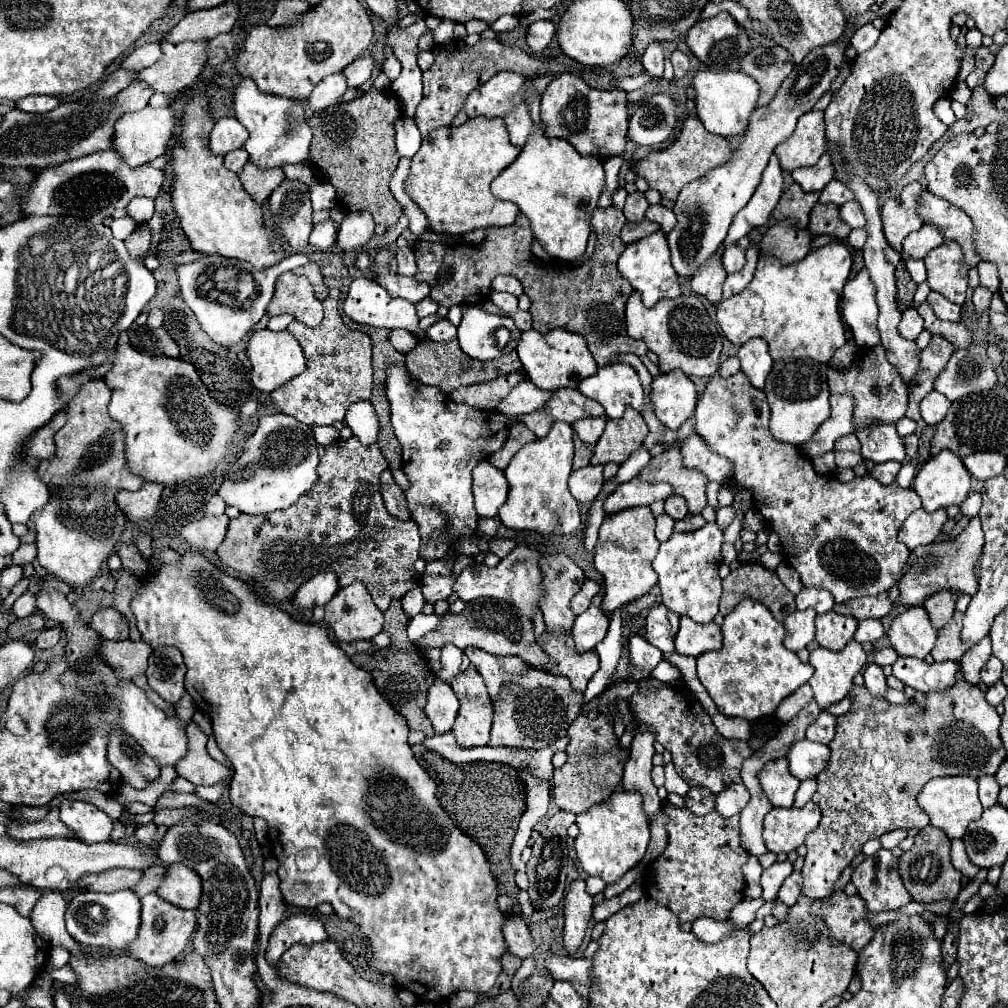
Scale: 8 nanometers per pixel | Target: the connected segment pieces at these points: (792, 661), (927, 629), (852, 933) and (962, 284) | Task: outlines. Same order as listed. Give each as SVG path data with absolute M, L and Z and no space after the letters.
M741 601L723 621L723 647L719 651L703 653L697 657L697 675L711 699L715 701L717 709L725 717L741 717L747 721L755 721L759 717L771 715L777 705L791 693L797 691L801 685L805 685L813 677L811 665L805 665L799 661L797 653L783 647L785 627L775 621L771 611L763 607L759 601Z
M923 607L911 609L913 611L905 611L893 619L889 627L889 641L899 657L925 659L935 645L937 631L931 627L929 615Z
M843 891L831 895L829 899L815 901L813 913L823 917L829 927L831 939L849 945L859 951L865 947L873 935L873 927L865 921L865 903L861 897L847 897Z
M953 241L943 243L923 259L927 265L927 283L931 291L943 293L943 297L949 297L949 301L955 301L957 305L965 303L965 293L969 289L967 267L961 259L961 247Z

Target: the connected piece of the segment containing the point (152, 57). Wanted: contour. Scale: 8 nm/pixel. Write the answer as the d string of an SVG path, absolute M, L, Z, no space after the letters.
M147 43L143 47L137 47L125 61L123 67L125 69L145 69L149 65L153 65L155 61L159 61L159 57L163 55L161 47L157 43Z

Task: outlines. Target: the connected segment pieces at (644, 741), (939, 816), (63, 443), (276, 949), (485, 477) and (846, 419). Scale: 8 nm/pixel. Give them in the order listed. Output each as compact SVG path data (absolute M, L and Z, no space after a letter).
M639 729L633 745L631 745L631 757L625 763L623 769L623 789L625 791L639 791L643 795L643 809L649 821L659 813L661 799L657 797L657 787L651 783L651 757L655 753L653 749L655 737L651 731Z
M937 777L931 779L917 797L919 807L929 815L931 825L945 831L949 839L961 839L971 821L977 821L983 807L977 797L977 781L973 777Z
M91 379L87 381L79 393L73 397L73 401L69 403L69 409L67 409L67 425L63 425L57 435L55 435L55 447L57 447L57 453L51 461L43 461L39 465L39 475L43 477L45 483L53 483L53 485L63 485L63 483L71 483L71 481L77 481L77 483L97 483L97 485L109 485L113 489L129 489L129 491L135 491L143 485L143 479L139 475L135 475L127 461L125 461L125 445L123 445L123 433L121 433L121 427L117 421L111 419L109 411L107 411L107 405L109 405L109 397L111 397L111 391L109 387L105 385L103 379Z
M299 913L299 915L291 915L289 919L281 921L275 931L271 933L269 937L269 945L267 945L267 963L273 965L275 969L279 967L279 961L281 961L281 955L301 943L301 945L315 945L315 943L321 943L327 939L327 933L323 929L323 923L311 915L305 915L305 913Z
M483 461L473 469L473 497L479 517L497 517L501 503L507 499L509 483L501 469Z
M831 395L831 415L829 419L817 429L815 437L801 445L801 451L807 457L819 457L829 451L835 451L835 441L839 441L845 435L853 433L851 427L851 409L853 401L847 395Z

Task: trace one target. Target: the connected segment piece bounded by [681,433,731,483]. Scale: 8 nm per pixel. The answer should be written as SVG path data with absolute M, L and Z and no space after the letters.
M691 433L683 443L681 443L681 455L683 455L683 465L687 469L699 469L709 481L725 481L731 475L731 461L725 457L713 453L697 433Z

